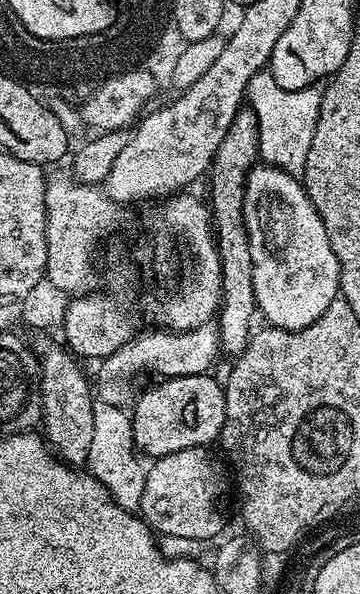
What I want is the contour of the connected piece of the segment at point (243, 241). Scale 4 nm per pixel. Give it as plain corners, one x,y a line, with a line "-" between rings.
241,106
234,114
233,122
226,130
221,145
213,154
210,167
212,176
212,200
210,211
214,225
216,249
220,255
220,269
224,279
224,290
218,309
218,327
220,329
220,347
235,358
248,345
248,338
254,331
252,315
258,309
254,298
254,266
250,258
248,231
244,221
244,187
248,185
248,174
257,167
260,155
260,139
258,138
258,118
251,107

